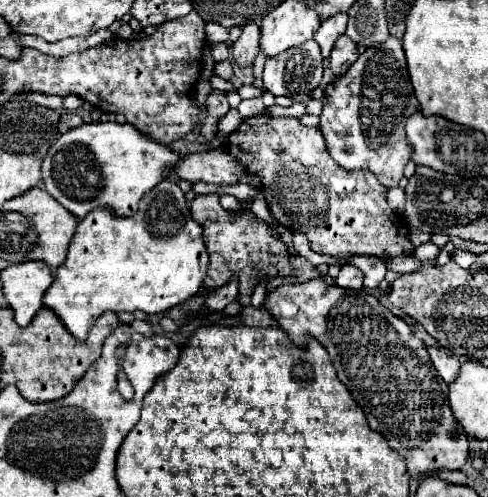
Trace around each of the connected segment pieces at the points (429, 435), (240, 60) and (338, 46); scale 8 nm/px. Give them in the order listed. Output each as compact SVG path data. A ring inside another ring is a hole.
M312 279L306 283L286 283L276 287L266 295L266 311L284 329L294 345L306 345L306 333L318 339L338 371L338 379L350 389L358 405L364 409L368 423L374 431L382 433L388 445L406 459L410 477L428 477L440 469L462 469L468 455L468 437L460 433L454 423L454 415L448 405L448 383L438 377L424 343L412 333L412 329L388 311L374 295L368 291L342 289L336 285L326 285L322 279Z
M248 23L242 29L242 35L238 41L232 45L232 57L234 65L238 67L248 67L254 63L254 57L260 51L260 27L256 23Z
M346 35L338 37L332 49L332 55L330 55L330 69L334 71L334 75L342 75L356 59L358 59L356 43L350 41L350 37Z

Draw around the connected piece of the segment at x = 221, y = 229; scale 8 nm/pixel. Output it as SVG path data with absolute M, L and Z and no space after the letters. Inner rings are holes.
M196 195L190 205L192 217L202 225L204 231L204 243L210 255L210 267L204 285L206 287L220 287L226 283L232 275L238 275L240 279L240 301L250 303L250 293L254 289L254 283L250 281L252 267L260 269L260 279L274 277L276 273L290 275L290 255L286 251L286 245L280 241L278 233L264 221L260 221L250 209L242 207L242 213L230 213L220 207L220 195Z

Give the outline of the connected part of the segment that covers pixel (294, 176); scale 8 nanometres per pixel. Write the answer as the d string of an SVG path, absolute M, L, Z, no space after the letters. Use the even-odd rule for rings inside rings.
M268 113L244 119L238 129L228 137L226 147L238 161L242 161L248 173L256 173L266 189L266 199L272 215L282 225L292 225L308 235L310 247L316 253L328 255L336 261L350 261L354 257L378 257L390 261L394 257L408 257L414 251L408 239L410 227L402 215L394 213L386 203L386 187L370 171L346 171L330 157L326 139L318 127L306 127L298 117L274 119Z

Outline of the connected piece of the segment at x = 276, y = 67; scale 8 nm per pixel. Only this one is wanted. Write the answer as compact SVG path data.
M314 39L298 45L298 47L290 47L286 49L286 53L280 53L278 57L270 57L264 65L264 89L270 91L272 95L310 95L314 87L320 85L322 79L322 53L320 47Z

